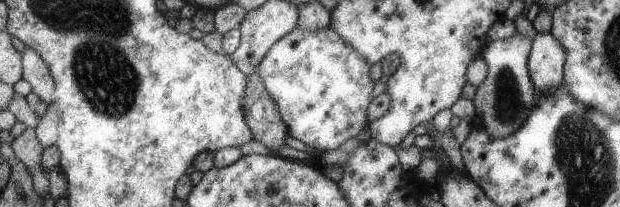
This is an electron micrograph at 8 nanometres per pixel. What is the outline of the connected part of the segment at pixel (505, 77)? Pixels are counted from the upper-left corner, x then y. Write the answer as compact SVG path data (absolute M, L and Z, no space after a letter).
M516 30L514 36L492 41L482 51L488 70L486 80L476 89L473 102L478 115L477 121L492 138L506 138L520 130L520 126L524 126L524 122L528 120L532 108L536 108L537 90L527 67L530 48L530 37Z

